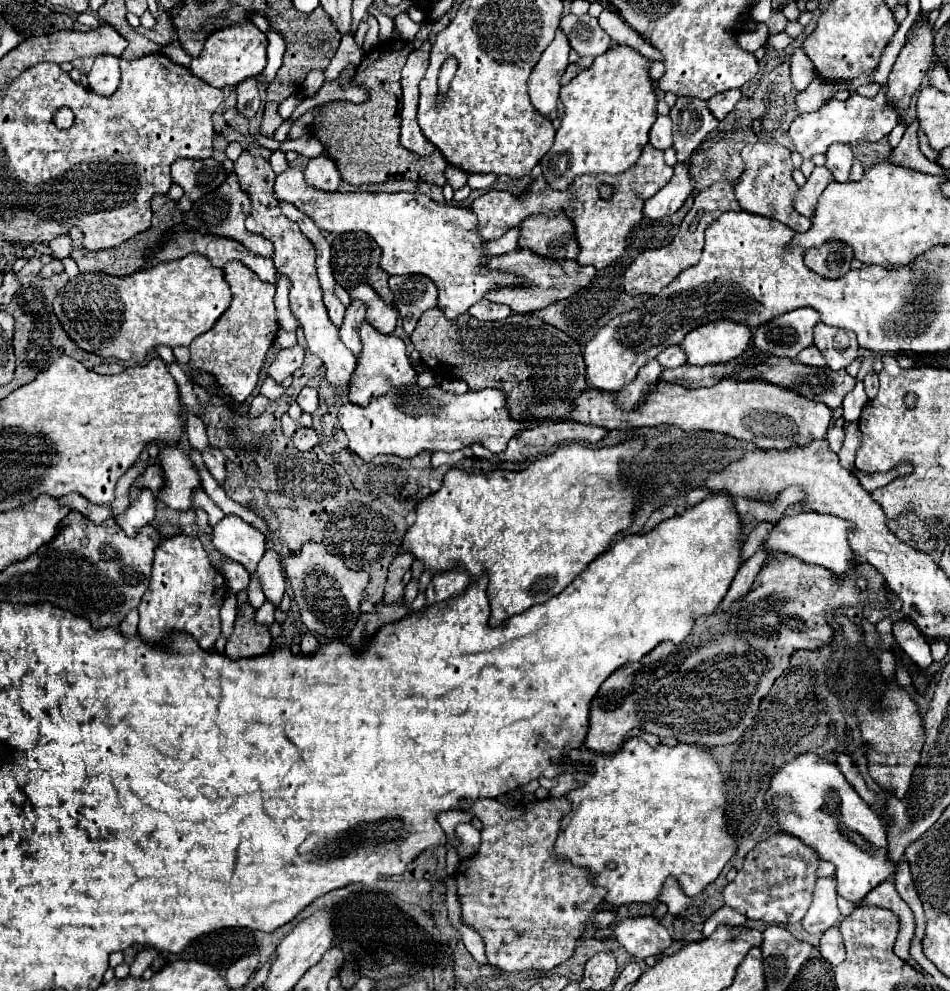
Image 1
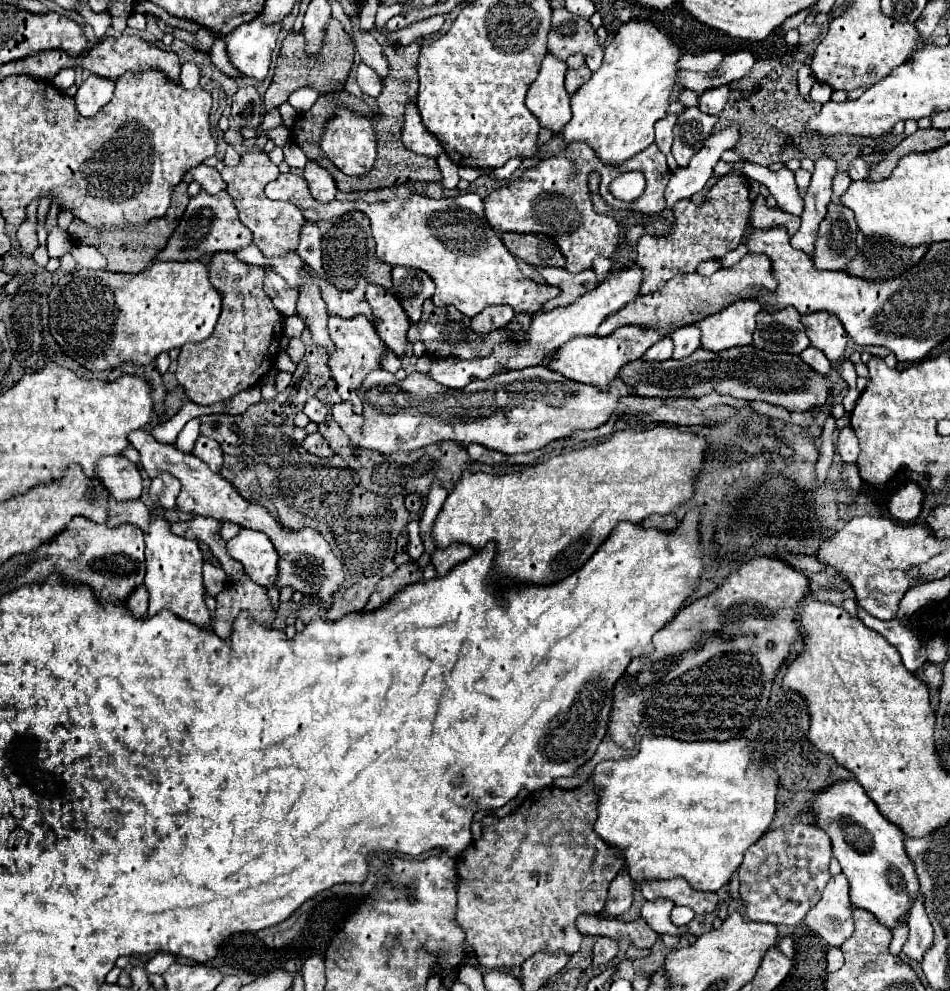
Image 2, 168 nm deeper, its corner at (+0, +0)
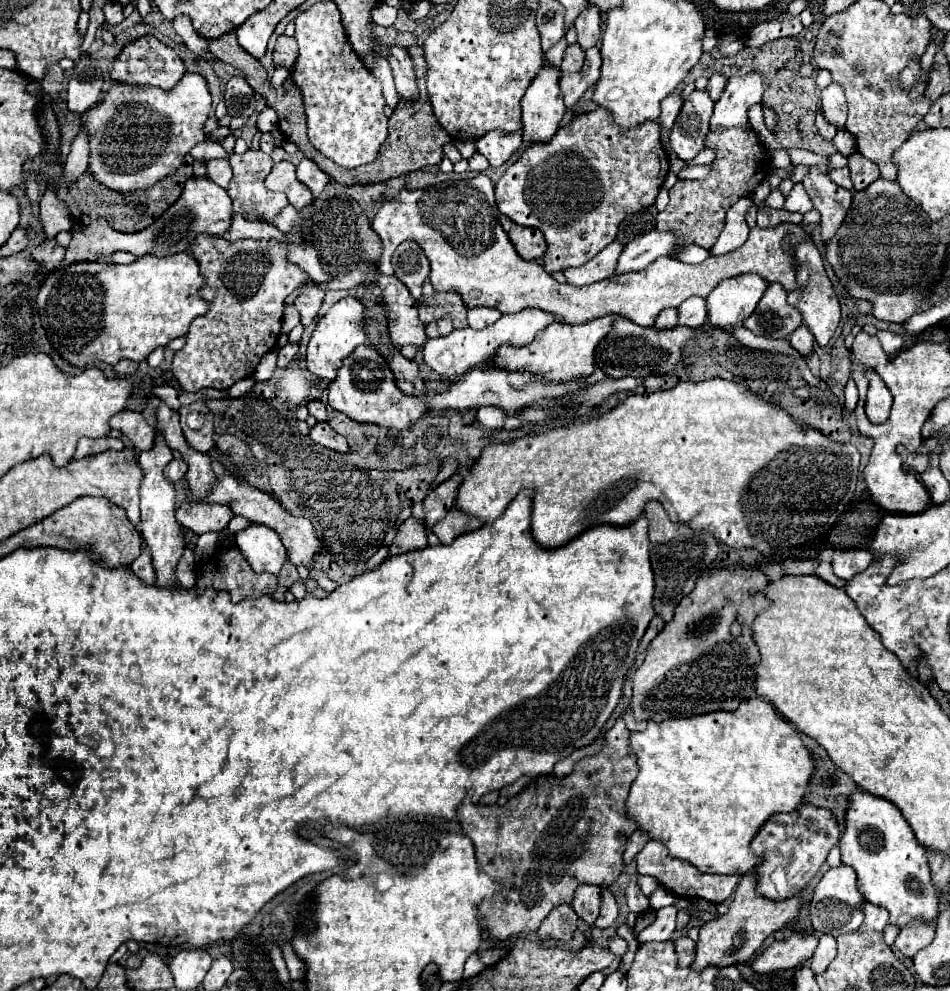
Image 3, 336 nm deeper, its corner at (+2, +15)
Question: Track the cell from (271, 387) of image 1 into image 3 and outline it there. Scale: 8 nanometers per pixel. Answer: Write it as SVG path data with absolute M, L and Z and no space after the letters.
M286 343L284 347L280 347L278 349L278 367L284 369L294 359L296 353L298 353L298 345L296 343Z

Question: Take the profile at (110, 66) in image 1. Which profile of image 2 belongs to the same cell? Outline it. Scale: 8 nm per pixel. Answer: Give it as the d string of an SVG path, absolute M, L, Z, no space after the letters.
M88 76L84 80L84 84L78 88L74 102L76 102L76 110L84 116L90 118L94 116L106 102L110 102L114 94L114 82L100 78L100 76Z

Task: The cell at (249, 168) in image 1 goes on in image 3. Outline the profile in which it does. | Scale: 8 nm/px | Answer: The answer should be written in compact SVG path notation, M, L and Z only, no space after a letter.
M248 149L244 155L236 155L236 153L230 155L228 161L230 161L230 167L234 171L232 181L228 185L228 195L232 199L234 211L240 213L244 219L248 219L248 221L256 221L256 219L268 221L268 219L274 219L288 205L288 199L284 197L284 193L276 193L276 191L270 191L270 189L264 187L264 179L274 165L270 155L262 153L260 149L256 149L256 151Z

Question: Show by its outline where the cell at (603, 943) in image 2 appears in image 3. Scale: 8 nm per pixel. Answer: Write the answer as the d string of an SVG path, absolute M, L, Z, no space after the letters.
M602 887L602 907L600 907L600 915L596 919L596 927L598 929L608 929L616 923L616 917L618 917L618 909L616 909L616 901L612 897L612 893Z

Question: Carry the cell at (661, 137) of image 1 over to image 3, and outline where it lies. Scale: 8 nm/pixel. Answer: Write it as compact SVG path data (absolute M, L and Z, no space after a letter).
M672 93L672 95L668 95L662 101L662 113L660 113L660 127L662 127L662 131L670 131L672 129L680 107L682 107L682 97L678 93Z

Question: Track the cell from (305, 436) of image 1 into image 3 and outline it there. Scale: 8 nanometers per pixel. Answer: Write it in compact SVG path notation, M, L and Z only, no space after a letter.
M324 421L316 423L316 425L310 429L310 439L312 439L314 443L324 445L324 447L334 449L334 451L342 451L342 453L348 451L346 439L344 439L342 435L338 435L338 433L336 433L328 423L324 423Z

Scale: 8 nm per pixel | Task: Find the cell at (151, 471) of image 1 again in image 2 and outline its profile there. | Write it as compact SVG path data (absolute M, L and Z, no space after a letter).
M160 474L152 480L150 496L152 496L154 504L158 504L162 508L174 508L178 492L180 492L180 482L170 474Z

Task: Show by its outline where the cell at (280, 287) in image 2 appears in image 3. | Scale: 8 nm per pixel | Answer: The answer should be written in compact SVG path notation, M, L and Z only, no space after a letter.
M312 279L300 285L300 295L296 297L294 307L300 313L302 325L310 325L316 319L322 299L324 299L324 289L320 289Z

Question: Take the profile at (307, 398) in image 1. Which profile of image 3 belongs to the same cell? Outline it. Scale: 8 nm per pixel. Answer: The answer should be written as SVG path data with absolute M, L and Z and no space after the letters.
M312 399L306 403L308 411L312 417L316 417L318 421L326 421L326 405L320 401L320 399Z

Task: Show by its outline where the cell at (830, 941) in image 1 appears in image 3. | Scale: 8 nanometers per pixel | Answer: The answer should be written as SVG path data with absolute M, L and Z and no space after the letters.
M822 935L818 947L816 947L814 955L812 955L812 959L808 961L810 969L814 973L822 973L832 963L832 959L836 957L836 951L838 951L836 949L836 939L834 937L828 937L828 935Z

